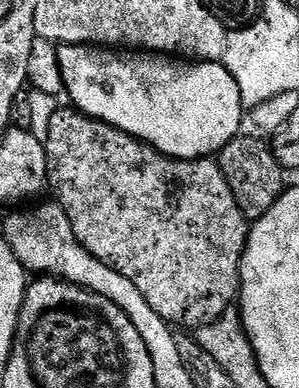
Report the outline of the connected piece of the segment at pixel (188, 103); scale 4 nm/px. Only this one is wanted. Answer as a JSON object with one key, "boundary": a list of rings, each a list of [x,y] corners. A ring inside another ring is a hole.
{"boundary":[[[62,44],[56,49],[57,65],[61,68],[61,82],[64,91],[69,91],[72,107],[79,112],[84,112],[92,120],[102,120],[105,124],[115,126],[123,130],[128,136],[134,136],[137,140],[142,140],[144,144],[149,144],[162,152],[164,156],[174,156],[177,160],[200,160],[202,158],[212,157],[220,153],[221,149],[226,148],[234,138],[242,131],[241,112],[243,105],[241,103],[241,91],[231,78],[231,74],[221,62],[182,62],[177,58],[170,58],[164,54],[154,54],[140,50],[110,50],[104,46],[94,46],[92,44]]]}

